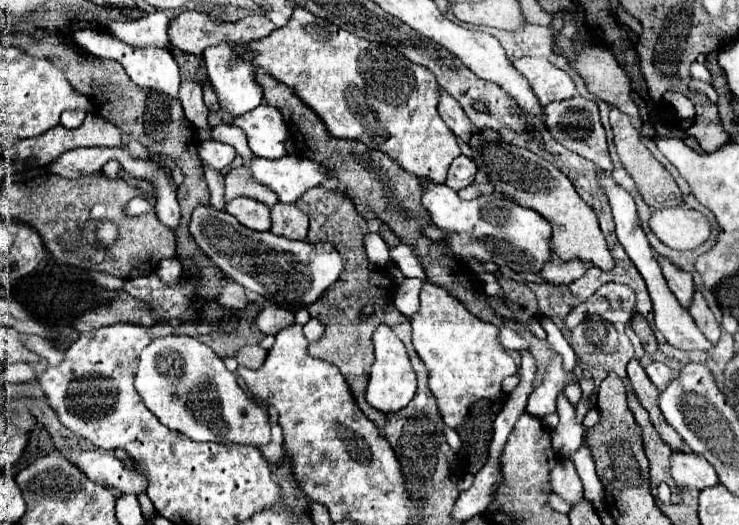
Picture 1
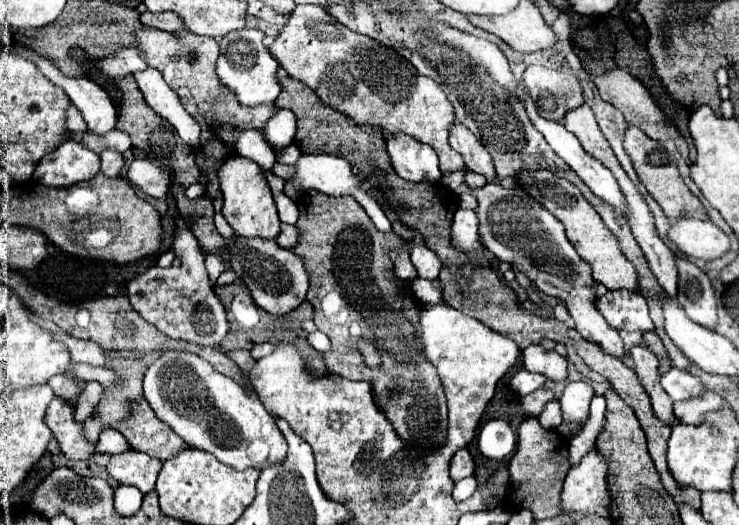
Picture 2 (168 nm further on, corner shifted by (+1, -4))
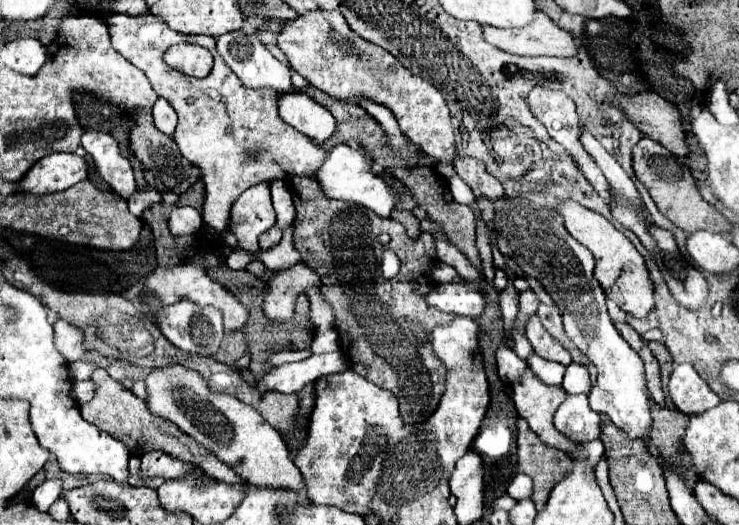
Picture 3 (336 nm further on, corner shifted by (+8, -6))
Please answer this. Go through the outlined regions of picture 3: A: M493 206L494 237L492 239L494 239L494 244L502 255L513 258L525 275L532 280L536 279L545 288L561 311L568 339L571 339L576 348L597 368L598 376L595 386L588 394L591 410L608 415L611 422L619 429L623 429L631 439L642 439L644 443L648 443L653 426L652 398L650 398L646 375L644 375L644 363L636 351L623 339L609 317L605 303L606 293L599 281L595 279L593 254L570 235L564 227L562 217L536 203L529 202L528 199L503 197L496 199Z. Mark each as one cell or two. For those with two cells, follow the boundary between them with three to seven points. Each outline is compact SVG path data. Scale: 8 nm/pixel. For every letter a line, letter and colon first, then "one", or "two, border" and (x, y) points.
A: one

